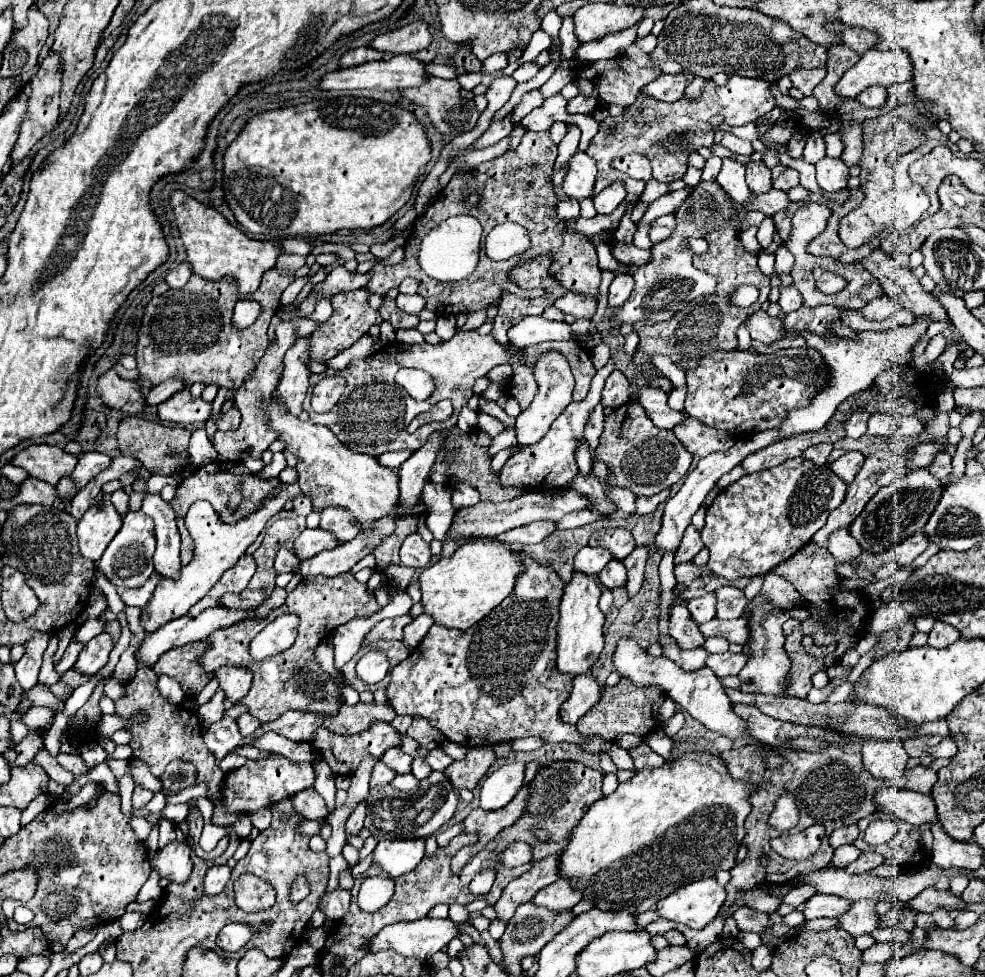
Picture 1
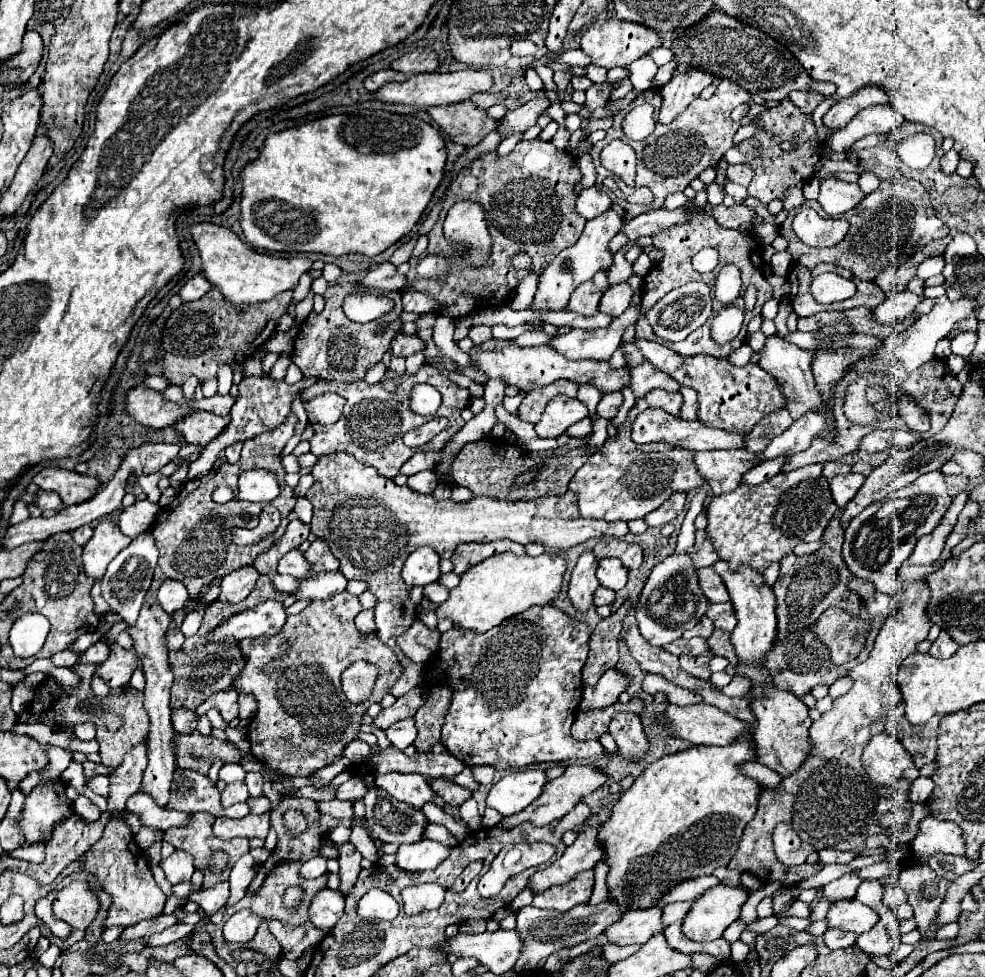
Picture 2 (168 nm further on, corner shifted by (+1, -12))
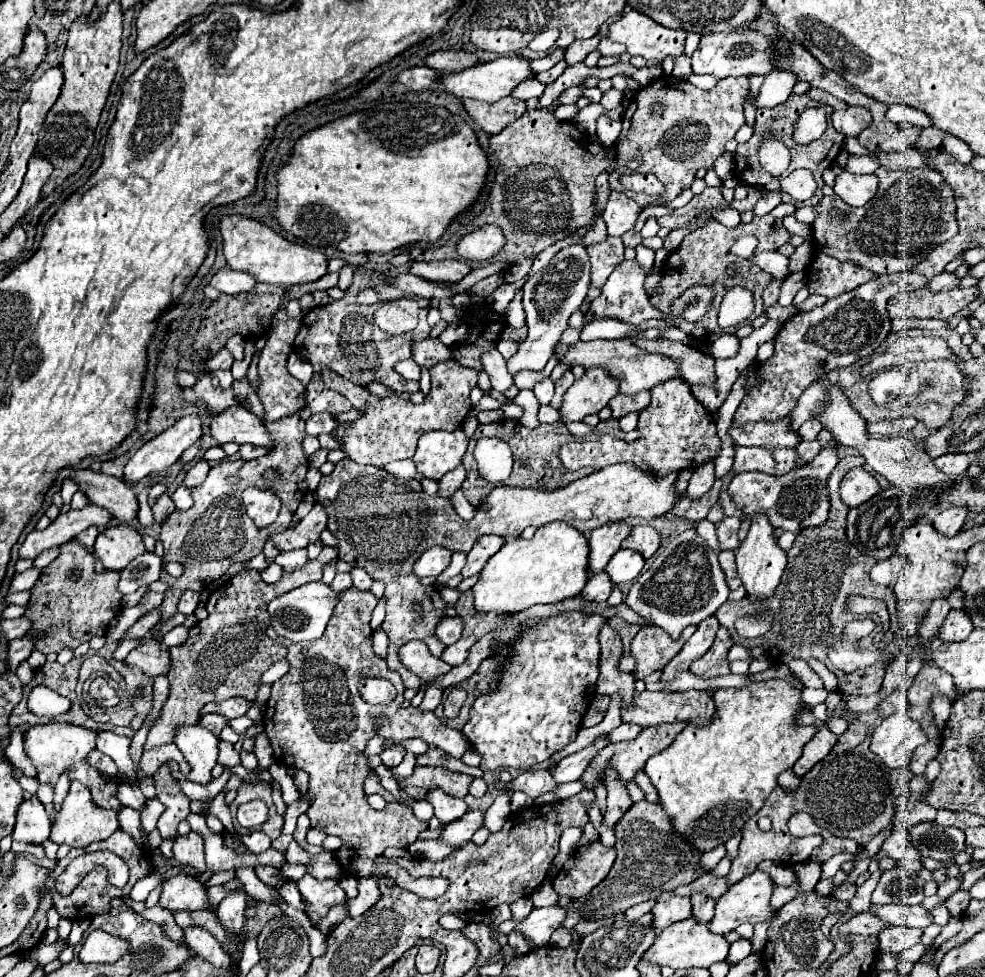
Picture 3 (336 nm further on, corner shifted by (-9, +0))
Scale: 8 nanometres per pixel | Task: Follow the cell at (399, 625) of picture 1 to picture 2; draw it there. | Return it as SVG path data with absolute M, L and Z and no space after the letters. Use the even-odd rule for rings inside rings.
M416 620L402 636L398 636L398 648L412 662L426 662L438 652L438 630L428 630L420 620Z

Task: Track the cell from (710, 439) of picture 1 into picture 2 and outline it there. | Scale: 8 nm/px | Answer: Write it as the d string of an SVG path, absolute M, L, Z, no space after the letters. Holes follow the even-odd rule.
M718 450L718 452L694 452L694 464L698 472L710 484L710 496L722 496L732 492L742 474L756 464L756 454L748 450Z

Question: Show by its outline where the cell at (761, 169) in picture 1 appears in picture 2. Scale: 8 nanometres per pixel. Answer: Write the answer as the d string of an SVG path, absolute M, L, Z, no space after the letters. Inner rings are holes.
M786 98L778 106L770 108L768 112L756 116L756 120L762 122L762 130L756 134L756 138L740 142L738 148L746 152L746 164L750 164L756 172L754 180L748 186L748 194L760 200L764 206L780 198L783 202L783 209L790 211L804 202L804 182L812 176L812 168L820 158L820 144L816 142L816 128L810 114L798 112L798 108ZM782 140L794 140L796 148L786 152L780 148Z

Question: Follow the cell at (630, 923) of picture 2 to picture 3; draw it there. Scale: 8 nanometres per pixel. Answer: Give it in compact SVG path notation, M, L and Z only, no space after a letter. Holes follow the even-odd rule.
M672 896L666 902L656 902L652 908L654 914L654 928L664 930L668 924L686 920L692 916L692 902L688 896Z

